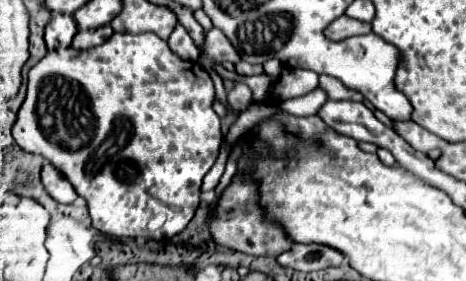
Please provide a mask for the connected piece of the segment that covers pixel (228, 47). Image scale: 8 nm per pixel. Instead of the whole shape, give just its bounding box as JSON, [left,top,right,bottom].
[199,29,241,99]

